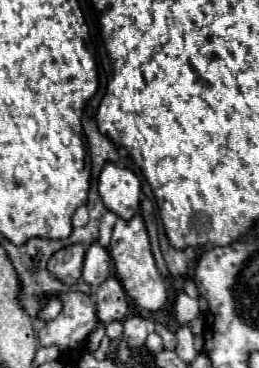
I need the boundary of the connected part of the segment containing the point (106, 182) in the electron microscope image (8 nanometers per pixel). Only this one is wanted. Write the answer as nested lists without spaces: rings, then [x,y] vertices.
[[[106,163],[98,179],[98,193],[112,213],[132,219],[140,205],[140,179],[126,167]]]

